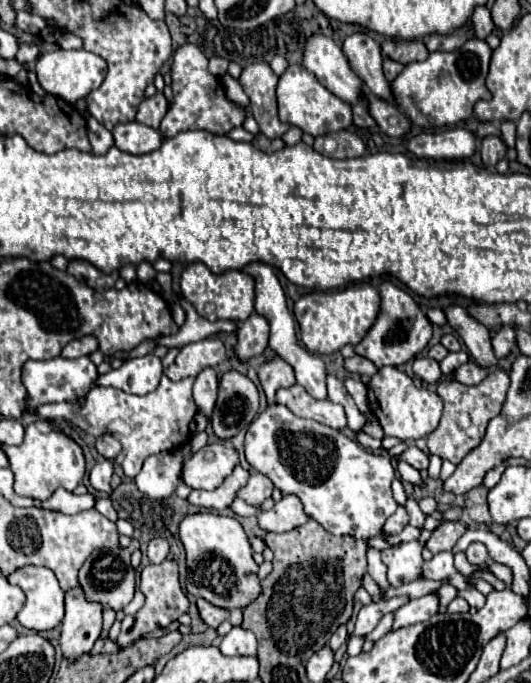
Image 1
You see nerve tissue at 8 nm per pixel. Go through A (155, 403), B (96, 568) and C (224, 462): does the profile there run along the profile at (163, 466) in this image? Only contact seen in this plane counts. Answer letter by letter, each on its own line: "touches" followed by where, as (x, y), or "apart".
A: touches (153, 454)
B: apart
C: touches (180, 470)

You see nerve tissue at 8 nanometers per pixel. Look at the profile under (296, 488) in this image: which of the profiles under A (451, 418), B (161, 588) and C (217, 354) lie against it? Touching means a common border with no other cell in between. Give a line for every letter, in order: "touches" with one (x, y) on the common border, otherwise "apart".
A: apart
B: apart
C: apart

